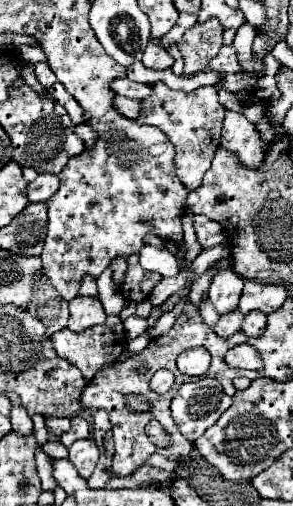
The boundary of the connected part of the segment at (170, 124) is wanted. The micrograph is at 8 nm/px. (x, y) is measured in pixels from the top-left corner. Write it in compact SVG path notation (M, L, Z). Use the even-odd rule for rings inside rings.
M154 83L152 85L152 95L140 101L140 115L138 123L146 125L156 125L166 133L166 137L172 141L176 149L174 165L176 165L176 175L182 181L182 185L188 191L194 191L202 185L204 173L210 169L214 151L218 147L212 147L212 143L220 143L220 133L222 133L222 119L226 115L226 109L218 101L218 91L216 87L200 87L192 93L186 91L174 91L166 87L164 83Z

